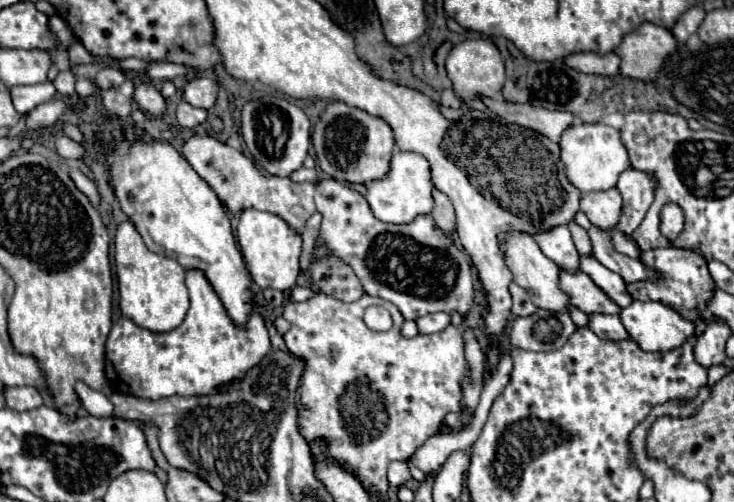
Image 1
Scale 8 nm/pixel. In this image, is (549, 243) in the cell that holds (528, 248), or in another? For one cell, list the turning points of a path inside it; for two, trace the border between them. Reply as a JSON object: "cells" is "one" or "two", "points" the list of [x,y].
{"cells":"two","points":[[533,236],[542,253],[554,261],[559,268]]}

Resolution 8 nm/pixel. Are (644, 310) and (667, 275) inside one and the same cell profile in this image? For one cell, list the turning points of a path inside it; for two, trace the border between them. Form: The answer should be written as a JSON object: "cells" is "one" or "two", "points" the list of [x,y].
{"cells":"two","points":[[633,300],[657,301],[670,309],[674,309],[684,319],[695,323]]}

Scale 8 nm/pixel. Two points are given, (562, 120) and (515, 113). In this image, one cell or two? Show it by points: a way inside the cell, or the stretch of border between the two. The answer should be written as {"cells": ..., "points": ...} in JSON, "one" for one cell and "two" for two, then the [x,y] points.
{"cells":"one","points":[[539,124]]}

